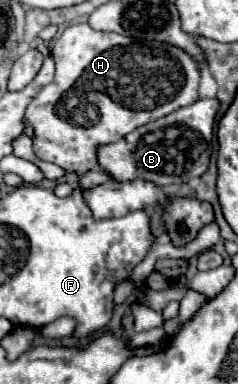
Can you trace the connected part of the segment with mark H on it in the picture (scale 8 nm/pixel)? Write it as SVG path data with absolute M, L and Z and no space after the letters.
M89 24L69 26L51 50L57 72L55 80L45 86L35 100L27 106L25 118L33 126L33 150L39 160L53 162L65 172L87 172L97 166L95 150L101 144L117 142L133 132L137 126L155 122L181 106L189 106L199 100L199 68L197 62L181 48L165 42L137 42L115 32L97 32Z

